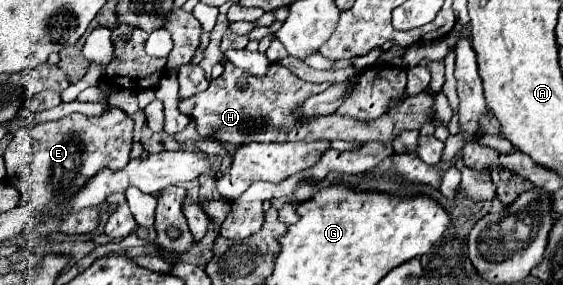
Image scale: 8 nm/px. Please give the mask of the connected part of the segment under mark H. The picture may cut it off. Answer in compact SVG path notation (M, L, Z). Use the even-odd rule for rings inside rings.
M223 61L225 65L225 71L219 79L211 81L209 89L205 93L199 93L199 95L193 95L189 99L181 99L179 101L179 111L185 113L187 117L191 117L197 125L197 131L201 137L205 139L215 139L223 145L247 145L247 143L263 143L263 141L315 141L315 139L327 139L327 141L337 141L337 139L343 139L343 141L359 141L359 143L371 143L371 141L383 141L383 143L391 143L393 137L405 129L421 129L427 119L431 119L431 99L433 95L429 95L427 91L419 93L419 95L413 95L413 97L407 97L405 101L401 101L399 105L395 105L391 111L387 111L385 115L381 115L379 119L371 119L371 121L359 121L355 117L349 117L349 115L321 115L321 117L311 117L311 119L305 119L305 117L297 117L295 115L295 109L301 107L301 103L315 95L315 93L321 93L325 91L325 83L307 83L299 77L295 77L287 67L279 65L279 63L271 63L267 73L257 77L257 75L245 75L243 69L237 69L233 63L229 61ZM239 79L247 79L249 87L247 91L239 91L237 89L237 81Z

